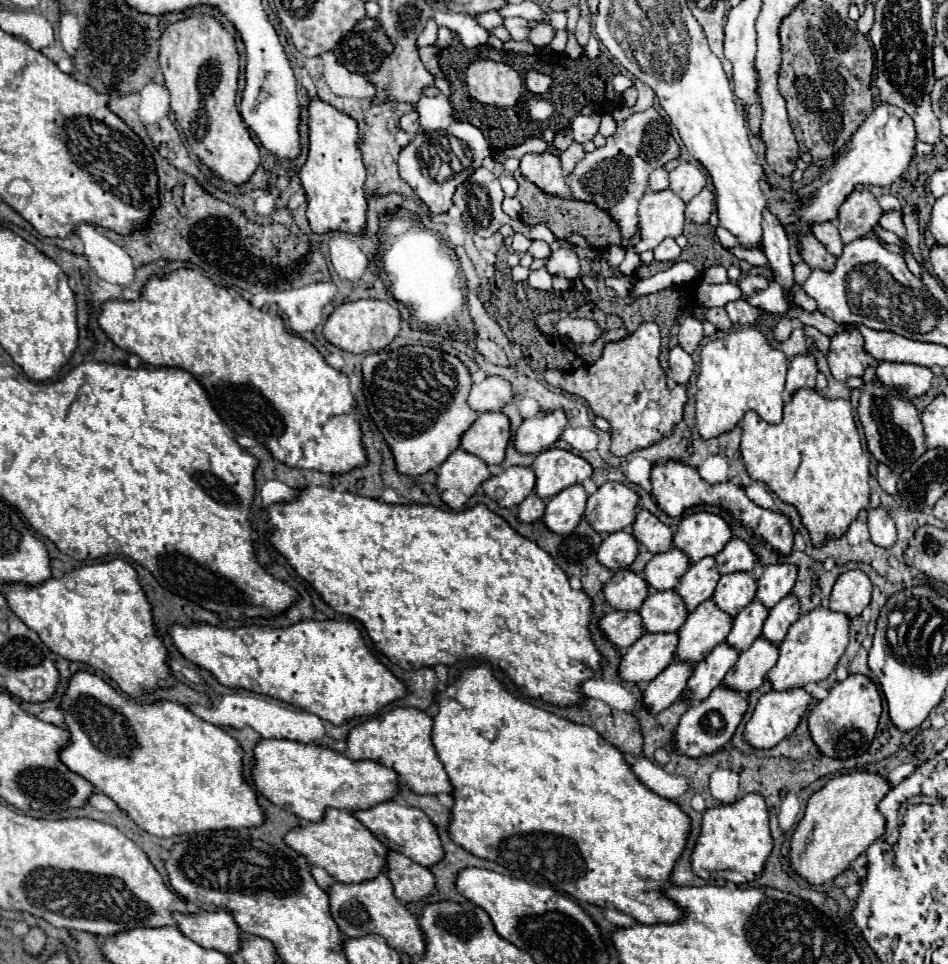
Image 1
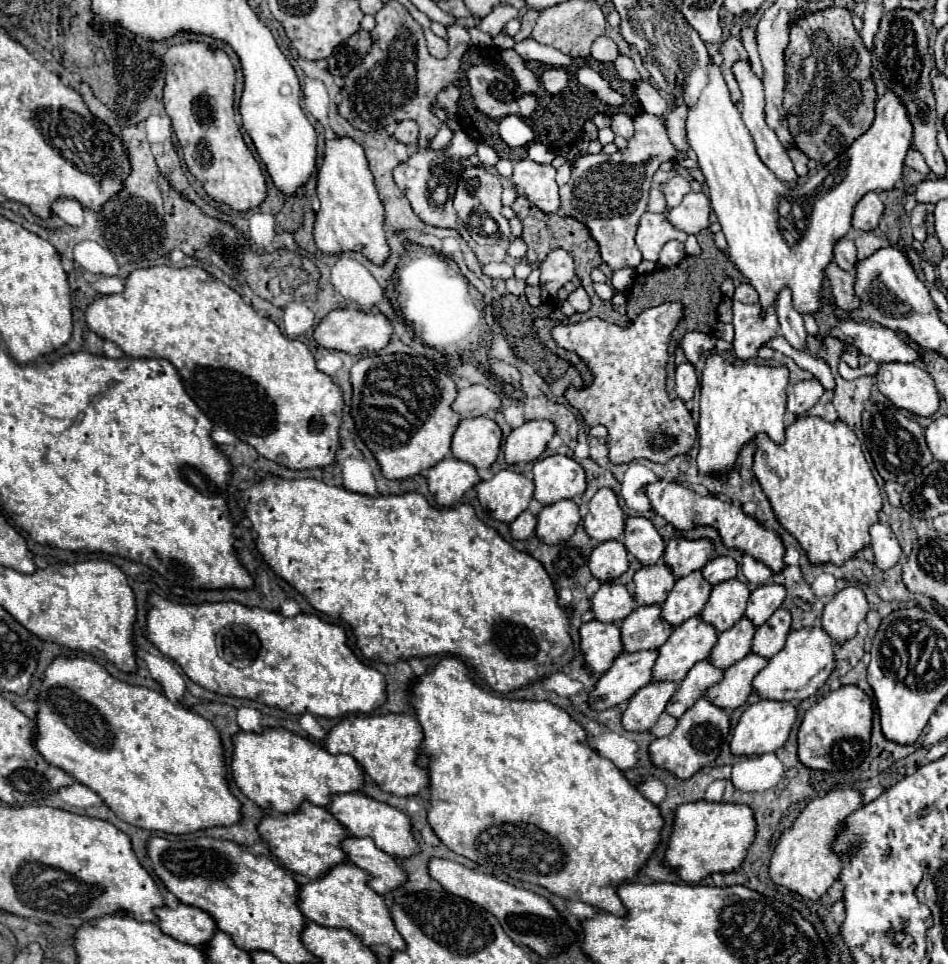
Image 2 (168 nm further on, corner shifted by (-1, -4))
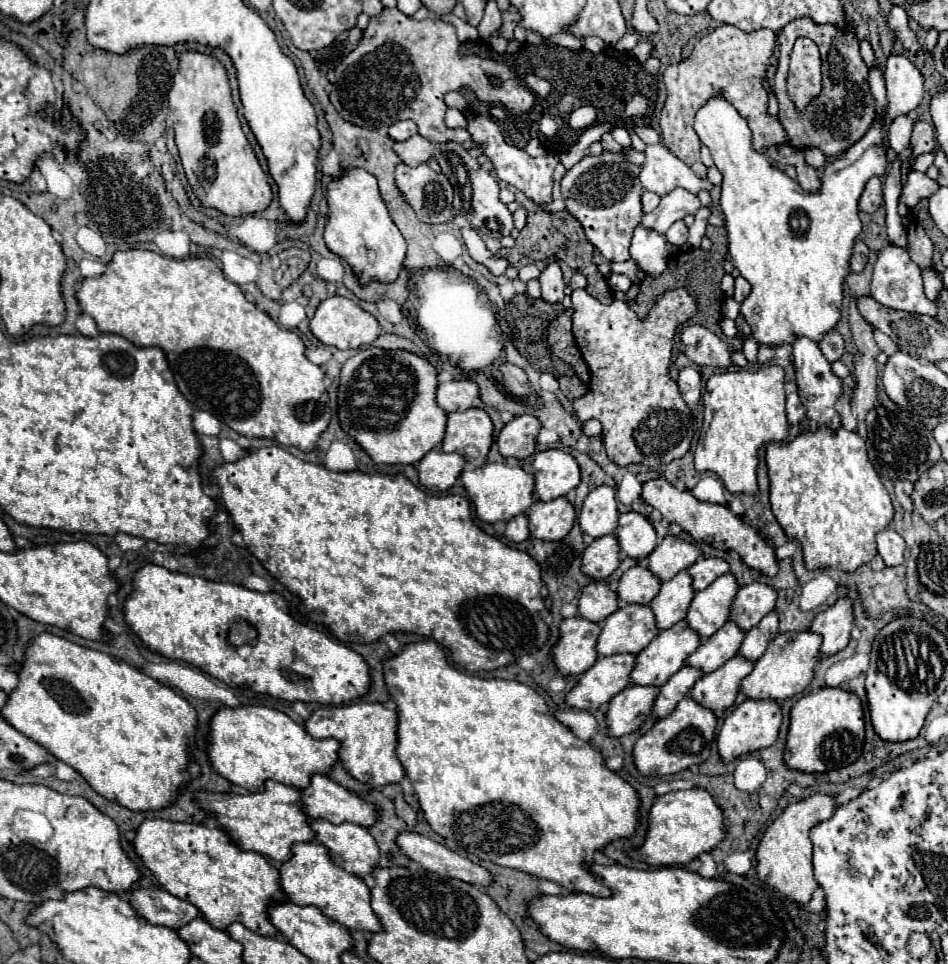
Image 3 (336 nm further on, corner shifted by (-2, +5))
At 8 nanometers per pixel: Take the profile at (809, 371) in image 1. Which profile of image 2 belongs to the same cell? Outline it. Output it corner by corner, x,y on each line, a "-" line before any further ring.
818,380
798,382
788,392
788,412
794,416
804,416
824,394
824,388

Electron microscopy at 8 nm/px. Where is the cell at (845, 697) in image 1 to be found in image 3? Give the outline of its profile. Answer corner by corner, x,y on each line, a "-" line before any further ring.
823,687
817,693
809,693
801,697
791,709
791,725
785,745
785,763
791,769
805,773
823,773
831,769
841,769
855,763
863,755
865,745
865,721
863,721
863,705
861,699
853,691
845,691
841,687

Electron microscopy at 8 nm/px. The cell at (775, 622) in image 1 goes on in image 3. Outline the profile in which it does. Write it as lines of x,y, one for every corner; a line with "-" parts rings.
771,611
769,615
765,615
761,619
759,625
755,625
753,629
749,629
745,633
745,641
739,649
739,653
751,661
757,661
765,653
767,645
777,637
777,633
779,633
779,615
775,615
775,611

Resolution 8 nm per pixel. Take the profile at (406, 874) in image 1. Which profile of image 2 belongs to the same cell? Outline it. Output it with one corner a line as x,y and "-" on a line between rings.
348,836
340,846
350,864
370,874
368,886
378,894
386,894
402,886
402,868
398,868
398,864
394,864
394,858
382,852
370,838

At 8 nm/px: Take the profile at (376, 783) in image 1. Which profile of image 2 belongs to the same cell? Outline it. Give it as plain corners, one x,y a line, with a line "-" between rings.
264,728
262,732
236,732
232,736
232,778
240,792
268,812
294,812
304,800
328,806
332,794
356,792
364,772
350,754
330,754
318,742
302,738
286,728

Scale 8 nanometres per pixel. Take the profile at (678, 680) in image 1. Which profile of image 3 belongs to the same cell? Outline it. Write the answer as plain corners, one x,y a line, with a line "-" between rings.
629,685
619,695
611,699
607,721
609,721
609,733
611,737
627,735
637,731
643,721
653,711
653,703
659,695
659,687
653,685

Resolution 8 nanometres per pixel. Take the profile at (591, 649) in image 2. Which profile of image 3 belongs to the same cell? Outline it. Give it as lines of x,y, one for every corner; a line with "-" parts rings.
581,615
561,621
561,639
553,647
555,665
561,675
577,677
595,665
599,657
595,651
599,627
599,623
591,623

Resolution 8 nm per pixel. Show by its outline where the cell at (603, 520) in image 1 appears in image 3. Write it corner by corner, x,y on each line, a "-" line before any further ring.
601,485
593,489
579,513
579,525
583,533
591,535
593,539
615,533
617,529
617,499
615,499
615,489
609,485

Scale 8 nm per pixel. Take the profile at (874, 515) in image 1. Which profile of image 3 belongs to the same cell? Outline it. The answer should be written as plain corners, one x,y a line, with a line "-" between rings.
887,527
877,533
877,549
887,567
901,565
905,553
905,539
895,529

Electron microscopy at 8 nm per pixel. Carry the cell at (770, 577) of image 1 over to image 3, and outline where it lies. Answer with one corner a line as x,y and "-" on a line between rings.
755,581
739,589
731,605
729,619
735,621
743,631
749,631
773,609
775,609
775,589
761,581

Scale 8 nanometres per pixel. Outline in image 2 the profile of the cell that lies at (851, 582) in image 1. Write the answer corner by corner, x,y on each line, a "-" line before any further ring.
848,586
826,604
822,614
822,630
826,630
836,644
852,640
858,624
866,618
866,612
868,602
864,592
858,586

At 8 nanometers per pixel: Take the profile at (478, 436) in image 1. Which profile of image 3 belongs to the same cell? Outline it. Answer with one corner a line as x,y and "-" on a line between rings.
467,409
447,415
443,451
455,451
475,467
485,465
493,443
493,421
483,409

